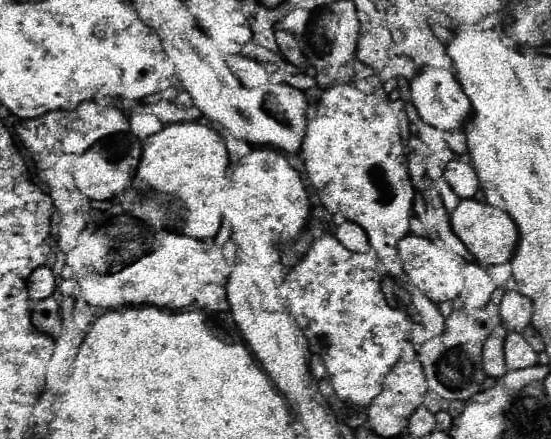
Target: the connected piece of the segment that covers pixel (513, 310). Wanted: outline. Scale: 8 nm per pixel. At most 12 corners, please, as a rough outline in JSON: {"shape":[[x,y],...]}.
{"shape":[[518,290],[500,302],[500,322],[520,332],[532,316],[532,302]]}

